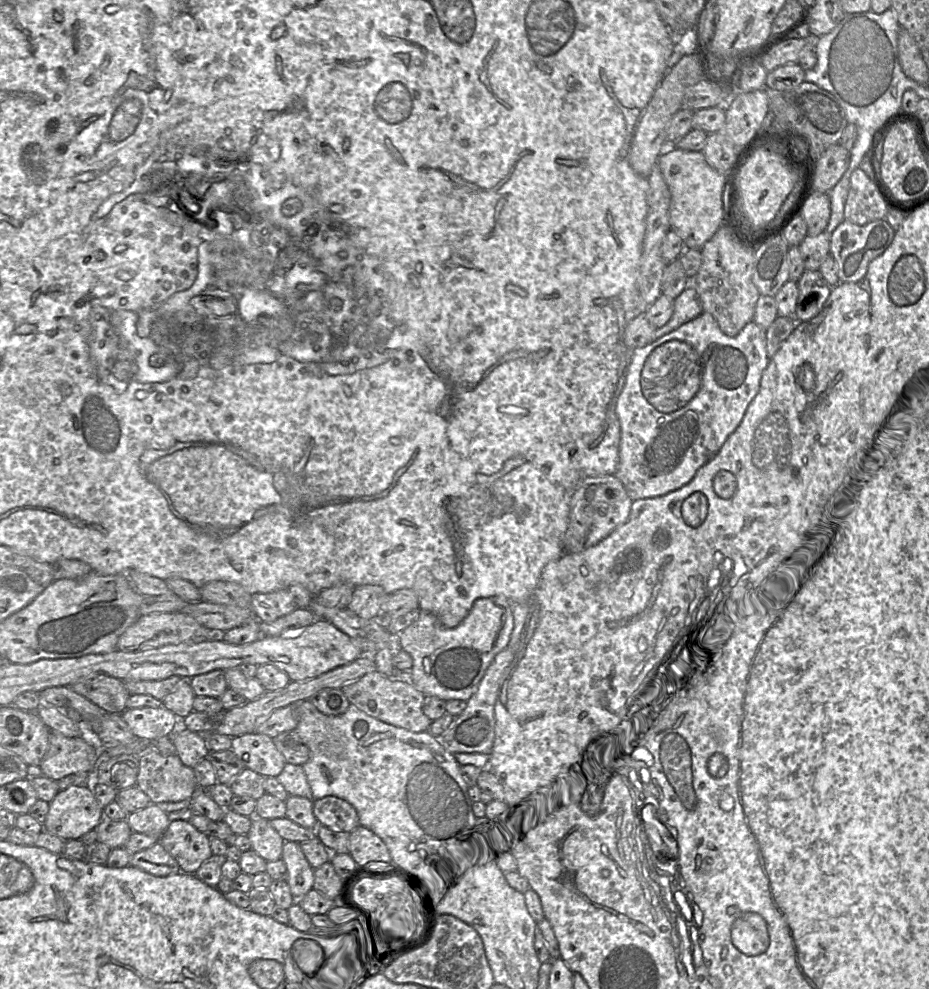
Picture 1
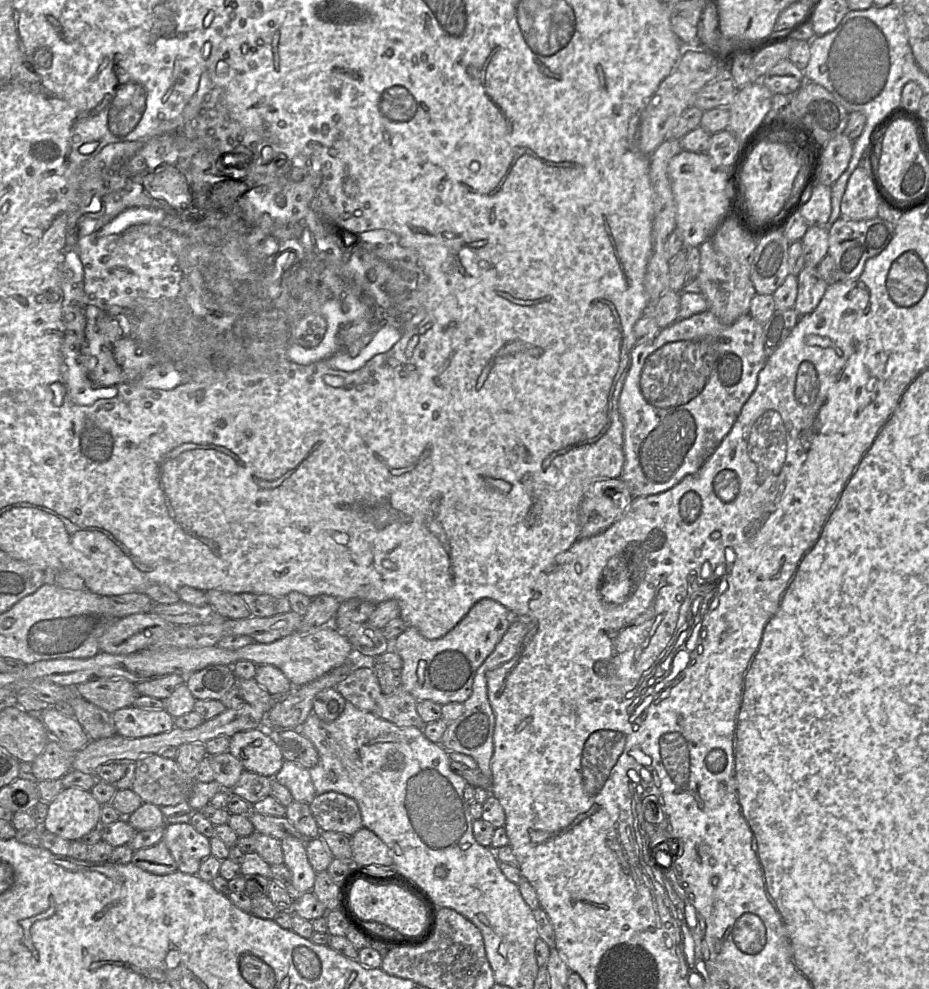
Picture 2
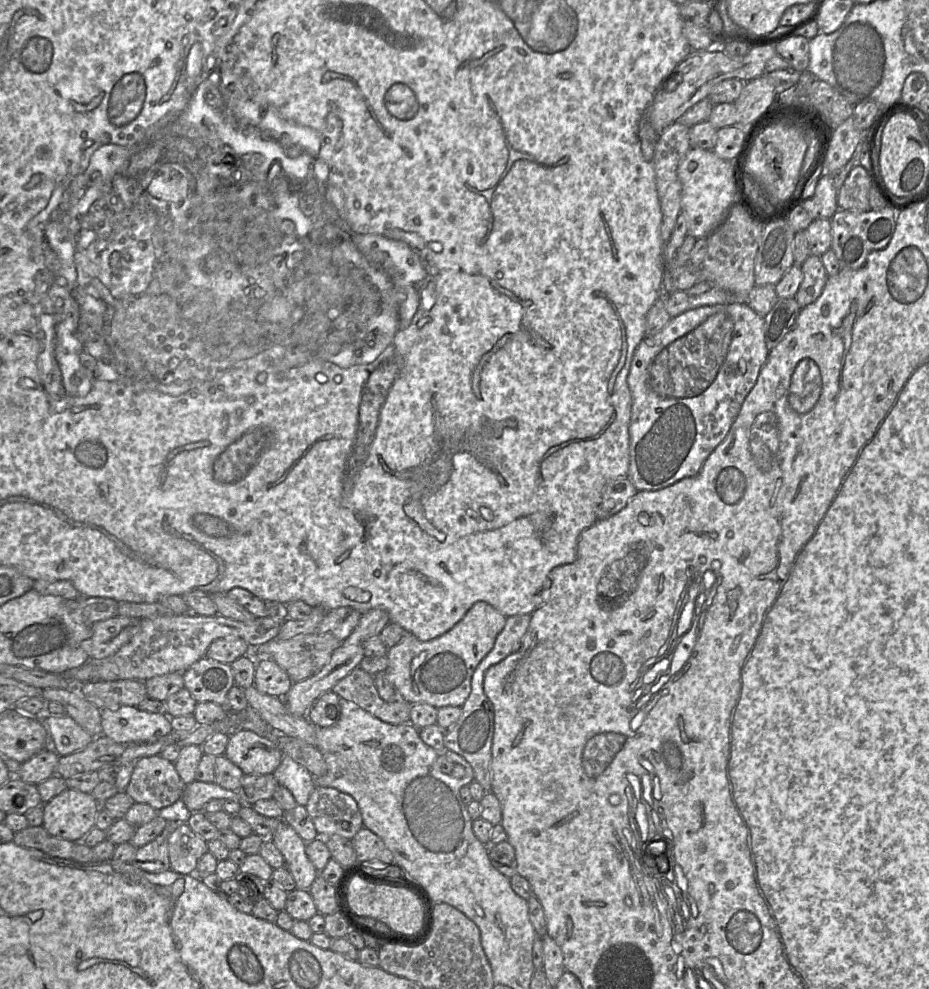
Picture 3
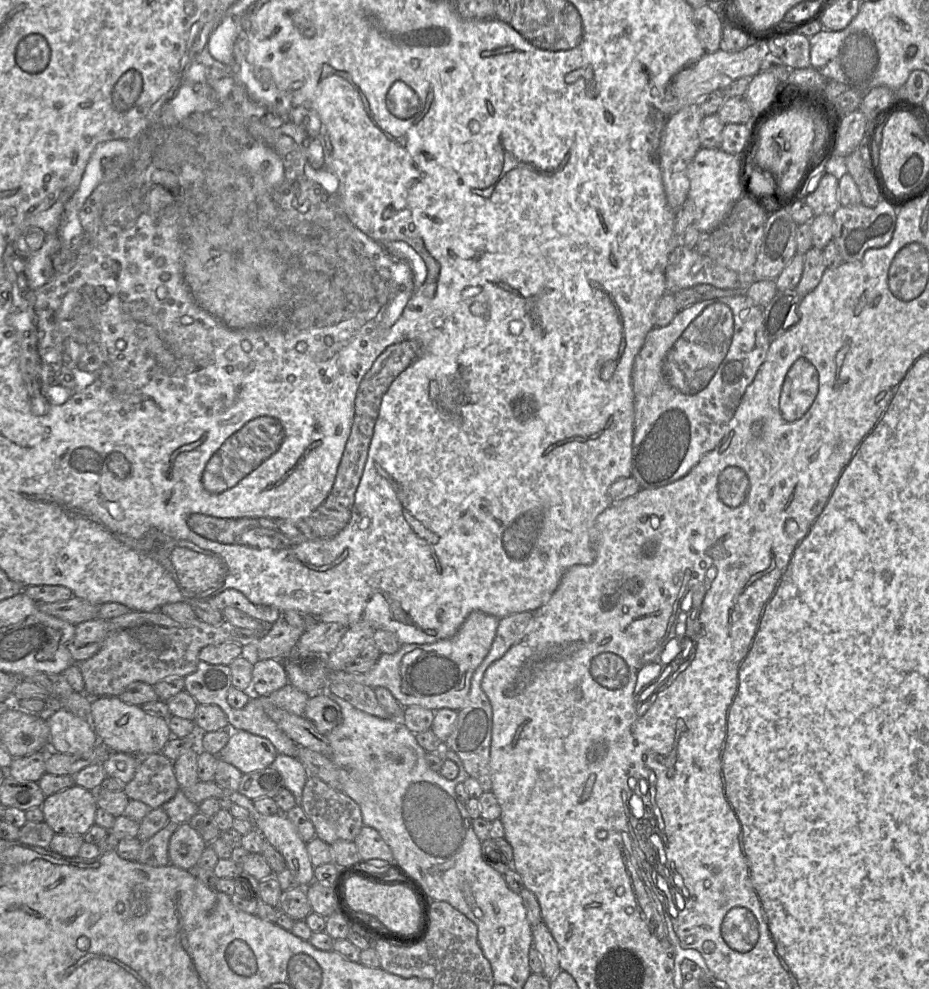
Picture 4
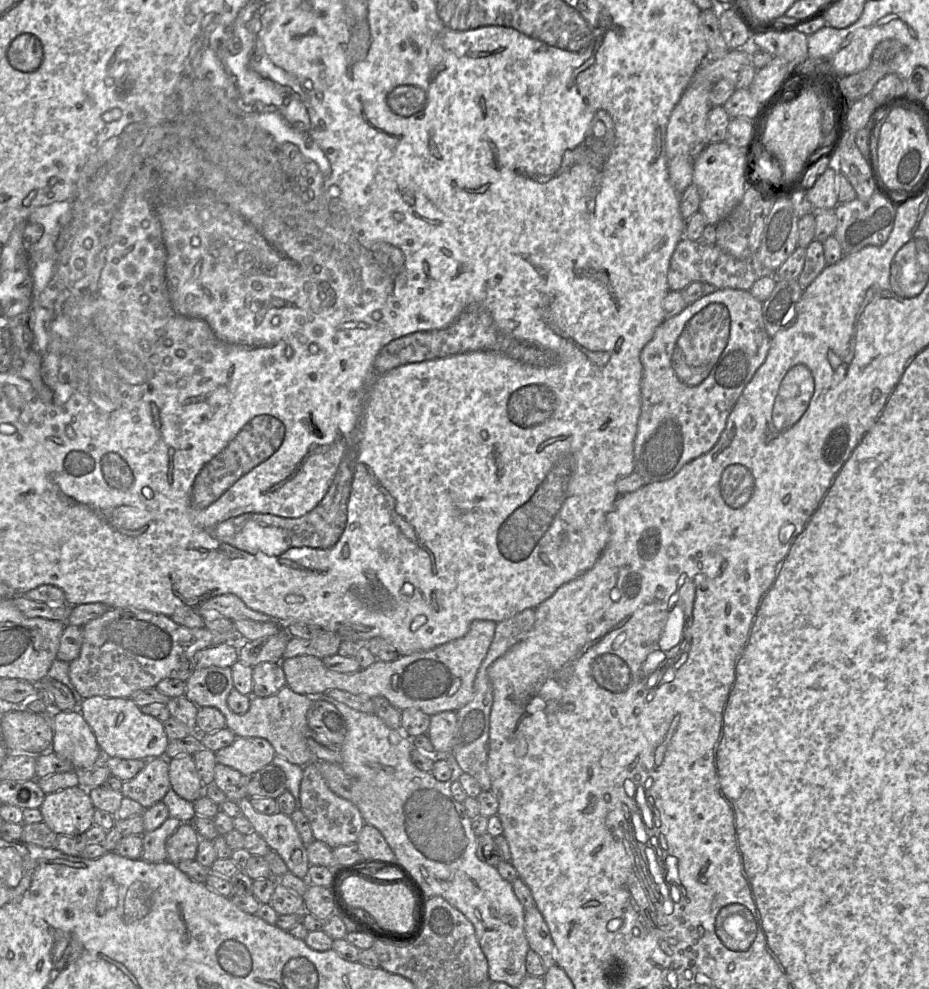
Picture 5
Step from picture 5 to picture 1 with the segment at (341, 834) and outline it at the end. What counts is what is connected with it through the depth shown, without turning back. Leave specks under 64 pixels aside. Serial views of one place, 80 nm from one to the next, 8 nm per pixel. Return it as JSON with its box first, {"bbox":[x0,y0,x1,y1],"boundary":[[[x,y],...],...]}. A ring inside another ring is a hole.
{"bbox":[313,796,360,833],"boundary":[[[336,796],[313,800],[313,812],[317,819],[317,826],[323,825],[332,830],[347,833],[351,833],[360,826],[356,809],[347,801]]]}

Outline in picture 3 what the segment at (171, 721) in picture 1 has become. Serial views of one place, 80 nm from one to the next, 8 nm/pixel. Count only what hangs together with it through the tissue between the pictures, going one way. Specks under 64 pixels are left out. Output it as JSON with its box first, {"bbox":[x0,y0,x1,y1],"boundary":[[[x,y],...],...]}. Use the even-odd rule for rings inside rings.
{"bbox":[100,706,172,743],"boundary":[[[137,706],[100,710],[102,735],[119,743],[150,743],[172,731],[167,714],[144,711]]]}

